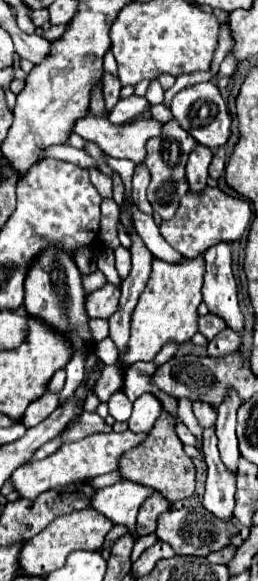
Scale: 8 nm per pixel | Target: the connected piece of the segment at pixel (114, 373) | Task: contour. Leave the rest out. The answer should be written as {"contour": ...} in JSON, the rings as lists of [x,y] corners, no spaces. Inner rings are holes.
{"contour":[[[116,365],[104,367],[98,381],[92,385],[92,393],[100,399],[100,403],[108,403],[110,395],[118,391],[118,387],[122,385],[122,377],[120,377],[120,369],[116,369]]]}

